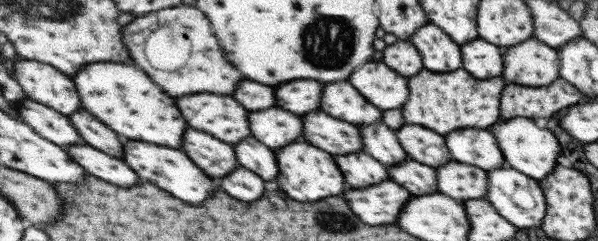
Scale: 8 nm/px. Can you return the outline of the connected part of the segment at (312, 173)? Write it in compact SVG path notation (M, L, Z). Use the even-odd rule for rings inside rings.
M306 140L287 144L275 150L275 153L280 168L278 186L284 192L288 192L288 196L292 196L294 200L316 202L327 199L328 196L338 196L350 187L344 177L344 172L340 170L339 164L336 162L335 155Z

